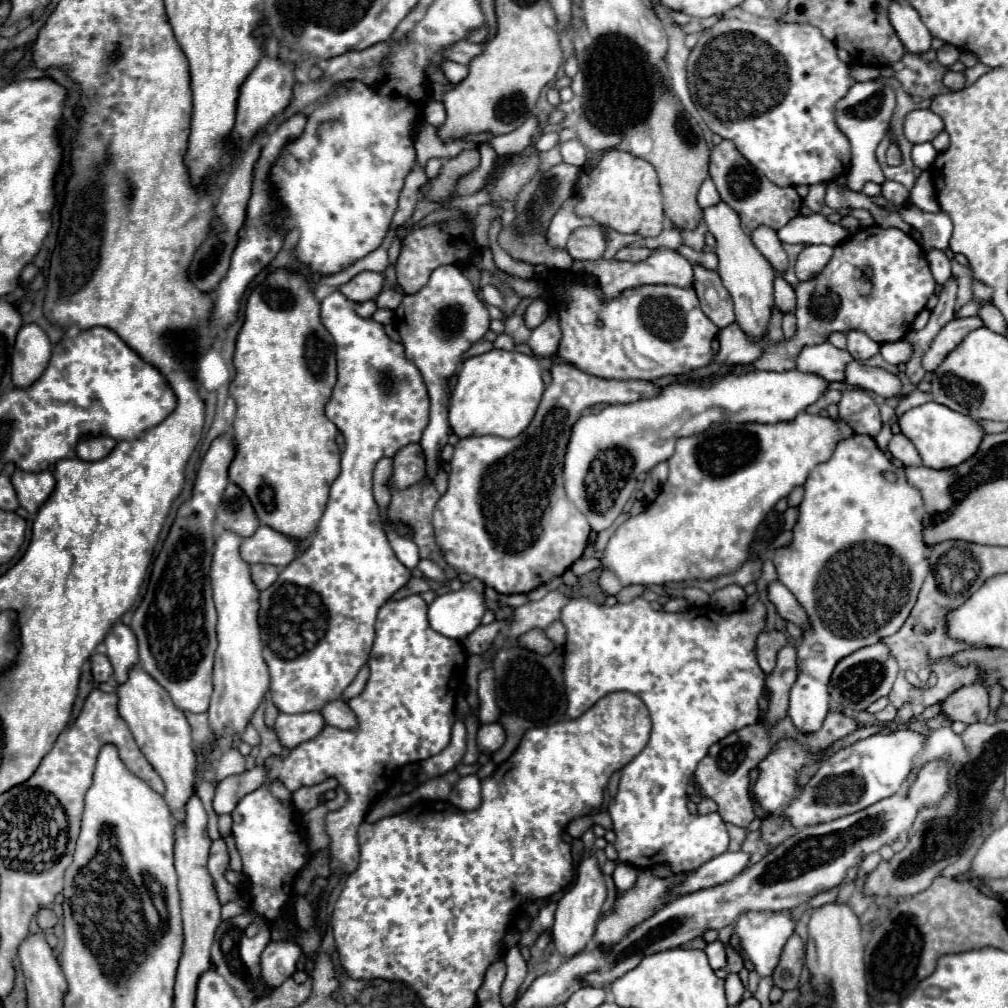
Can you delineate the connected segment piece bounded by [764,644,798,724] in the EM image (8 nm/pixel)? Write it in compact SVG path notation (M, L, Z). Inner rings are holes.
M788 644L778 652L776 668L766 676L770 704L764 714L764 720L768 720L768 724L776 724L776 720L782 720L784 716L788 716L788 694L792 684L796 682L796 676L798 676L796 648Z

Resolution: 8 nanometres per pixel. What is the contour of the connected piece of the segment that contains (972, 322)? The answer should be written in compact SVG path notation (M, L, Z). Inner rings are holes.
M978 316L972 318L962 318L962 320L952 320L948 322L932 340L928 352L922 356L922 364L926 372L932 372L938 368L938 364L946 358L946 354L960 344L960 340L974 328L980 328L982 320Z

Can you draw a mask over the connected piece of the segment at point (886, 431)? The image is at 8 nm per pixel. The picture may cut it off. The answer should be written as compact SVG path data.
M892 416L890 422L882 428L882 432L875 437L877 446L883 451L887 450L887 446L892 438L892 426L894 426L896 422L898 422L898 416Z

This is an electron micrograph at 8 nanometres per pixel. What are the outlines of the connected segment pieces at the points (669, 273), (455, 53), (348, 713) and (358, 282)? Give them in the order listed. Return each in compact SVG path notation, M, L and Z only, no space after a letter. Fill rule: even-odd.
M668 248L654 250L654 254L650 258L646 258L644 262L620 262L620 260L604 260L604 258L596 260L596 262L590 262L590 260L574 261L571 272L577 275L590 273L597 276L606 298L614 298L622 290L642 286L642 284L674 284L680 288L692 288L694 286L692 262L688 262L684 256L680 256L678 252L668 250Z
M468 40L456 42L446 50L446 58L460 62L460 64L470 64L476 56L480 56L480 52L484 50L484 44L474 44Z
M336 698L336 700L330 700L328 704L324 704L320 714L324 716L326 724L330 724L330 726L336 726L342 730L356 728L356 716L342 698Z
M360 272L354 276L348 284L340 286L338 290L354 302L364 302L364 300L374 300L380 294L380 288L384 288L384 274L378 272Z

